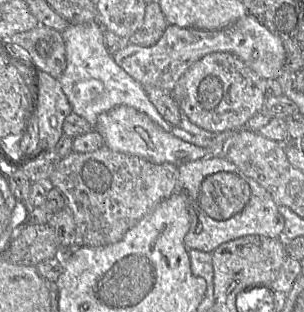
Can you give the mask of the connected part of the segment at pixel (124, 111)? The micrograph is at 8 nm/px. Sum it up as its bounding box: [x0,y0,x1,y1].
[95,105,218,165]

